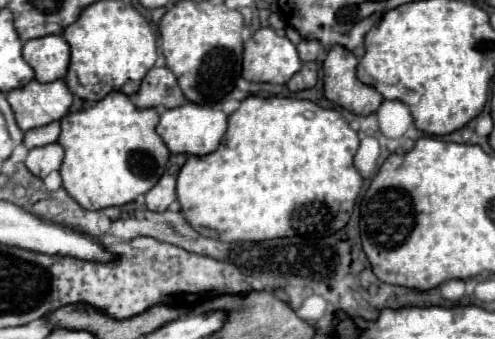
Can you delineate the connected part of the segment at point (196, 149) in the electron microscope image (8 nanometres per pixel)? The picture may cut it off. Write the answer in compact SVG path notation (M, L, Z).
M184 104L172 110L160 112L160 122L156 126L158 136L168 146L170 154L192 154L192 156L206 156L212 154L226 132L226 114L222 110L198 104Z

